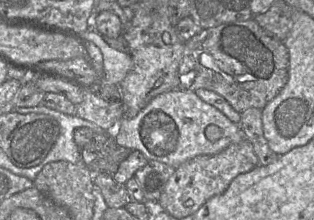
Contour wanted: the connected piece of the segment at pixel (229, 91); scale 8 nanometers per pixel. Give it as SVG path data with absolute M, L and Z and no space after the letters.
M253 17L202 29L184 43L177 73L177 89L206 89L222 96L240 114L249 108L262 110L288 80L289 55L284 41L266 32Z

